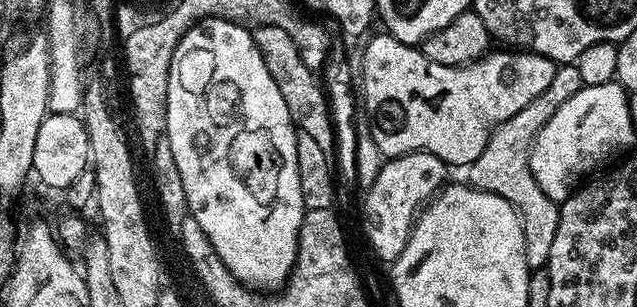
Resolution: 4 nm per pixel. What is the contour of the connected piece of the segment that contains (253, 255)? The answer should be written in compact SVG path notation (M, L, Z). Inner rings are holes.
M205 17L197 21L180 39L170 64L168 75L168 103L166 104L166 132L164 139L172 147L172 159L176 159L176 171L180 171L180 179L184 183L187 195L188 213L200 223L200 231L212 243L218 258L232 271L232 275L243 285L249 285L258 291L277 291L286 284L290 273L294 270L294 260L298 257L298 232L302 226L302 216L308 212L301 194L300 174L297 170L297 132L294 120L290 117L288 103L284 103L284 95L280 95L280 87L276 87L276 79L268 71L260 51L254 46L253 32L247 26L237 25L219 17Z

